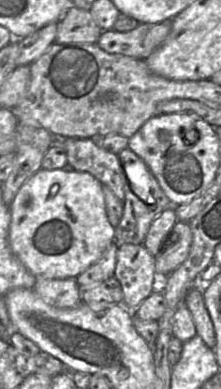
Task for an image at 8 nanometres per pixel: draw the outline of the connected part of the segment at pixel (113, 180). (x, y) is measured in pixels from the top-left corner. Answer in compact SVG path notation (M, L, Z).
M64 139L68 166L76 171L88 172L108 186L123 203L124 173L117 154L105 150L100 141L92 139Z

